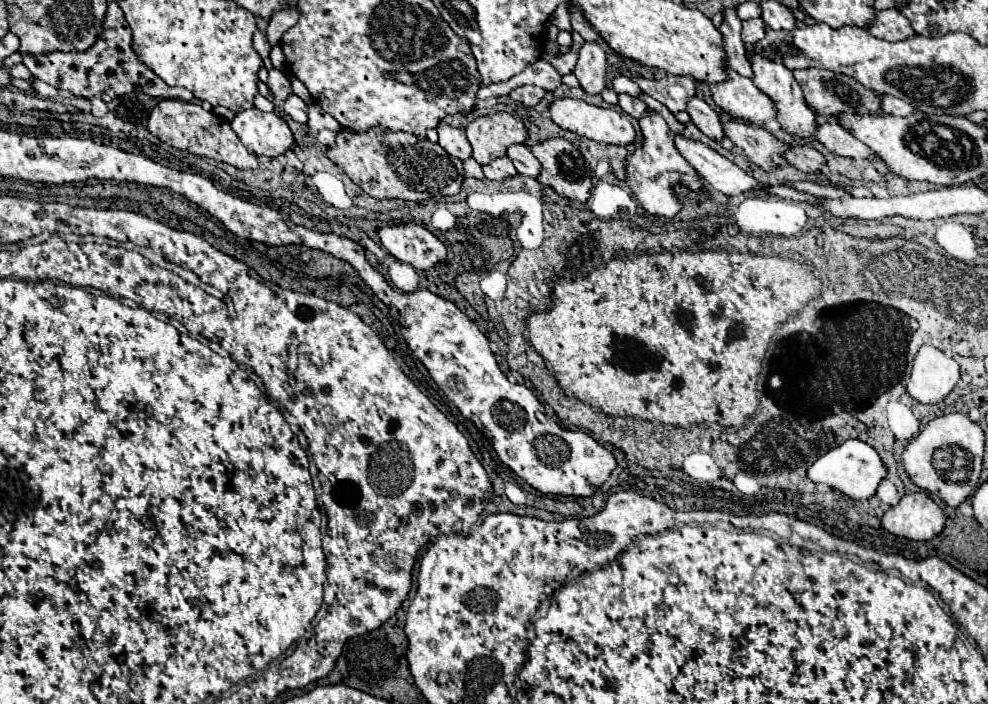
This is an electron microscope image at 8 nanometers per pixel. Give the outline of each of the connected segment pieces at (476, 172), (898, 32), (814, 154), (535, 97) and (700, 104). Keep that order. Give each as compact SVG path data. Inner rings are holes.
M468 158L468 160L464 160L464 170L466 170L466 176L478 178L478 180L482 180L482 178L484 178L482 166L480 166L480 164L478 164L474 158Z
M880 10L876 12L876 24L872 28L866 28L870 36L882 38L882 40L906 40L908 36L914 34L910 20L900 14L900 10Z
M790 146L784 154L784 158L788 160L788 164L796 166L802 172L808 174L818 174L822 172L822 168L826 166L826 158L824 154L820 154L818 150L814 150L812 146Z
M522 86L522 88L516 88L510 92L510 98L524 104L524 106L536 106L542 98L544 98L546 90L542 88L536 88L536 86Z
M692 98L688 102L686 112L690 114L692 122L712 140L720 142L724 138L724 130L722 130L722 122L720 122L720 114L710 108L702 98Z

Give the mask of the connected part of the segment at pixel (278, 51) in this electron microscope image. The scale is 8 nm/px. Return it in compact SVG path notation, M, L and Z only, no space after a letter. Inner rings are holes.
M279 44L271 48L269 58L274 68L281 70L285 67L286 58Z

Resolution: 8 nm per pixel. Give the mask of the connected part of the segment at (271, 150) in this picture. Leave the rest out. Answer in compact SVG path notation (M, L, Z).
M250 108L236 114L230 124L240 142L256 156L276 158L296 146L286 120L274 112L266 114L258 108Z

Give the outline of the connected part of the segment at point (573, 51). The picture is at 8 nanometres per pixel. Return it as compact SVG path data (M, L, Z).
M574 32L574 42L572 42L572 46L570 46L570 52L560 54L560 56L556 56L556 58L554 58L554 54L550 54L550 52L546 52L546 50L544 50L544 52L542 52L542 60L546 60L550 66L554 66L554 70L556 70L560 76L572 74L572 72L574 72L574 66L576 66L576 60L578 60L578 52L580 52L582 44L584 44L582 36Z

